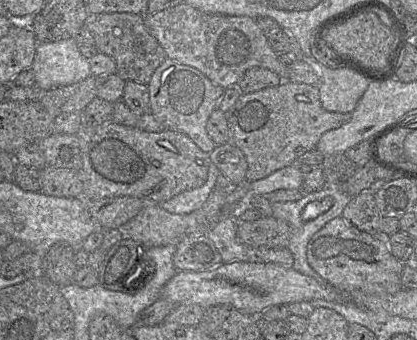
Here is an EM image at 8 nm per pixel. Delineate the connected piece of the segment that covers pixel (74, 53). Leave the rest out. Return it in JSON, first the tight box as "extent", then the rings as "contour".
{"extent":[31,38,91,91],"contour":[[[75,38],[38,43],[31,69],[35,75],[35,87],[44,91],[77,83],[91,75],[89,60],[80,53],[79,44]]]}

